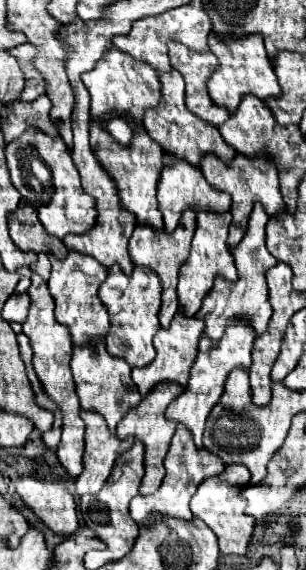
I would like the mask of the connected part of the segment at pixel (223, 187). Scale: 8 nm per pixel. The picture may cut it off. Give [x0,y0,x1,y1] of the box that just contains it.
[200,153,284,251]

